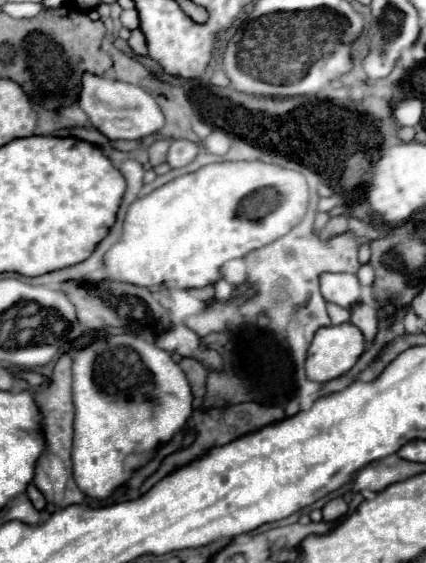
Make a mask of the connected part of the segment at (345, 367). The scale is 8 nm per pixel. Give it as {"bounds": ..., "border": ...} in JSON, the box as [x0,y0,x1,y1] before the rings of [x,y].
{"bounds":[307,323,365,383],"border":[[[353,323],[321,327],[309,347],[307,379],[327,383],[347,373],[365,351],[365,337]]]}

